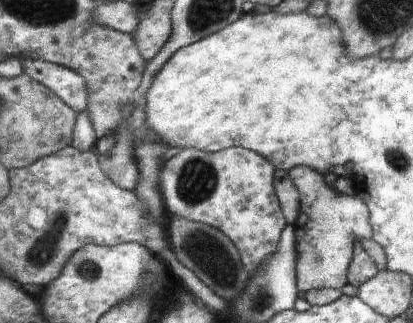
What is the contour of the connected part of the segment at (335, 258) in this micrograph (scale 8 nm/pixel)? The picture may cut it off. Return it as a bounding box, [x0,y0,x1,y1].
[288,165,373,294]

